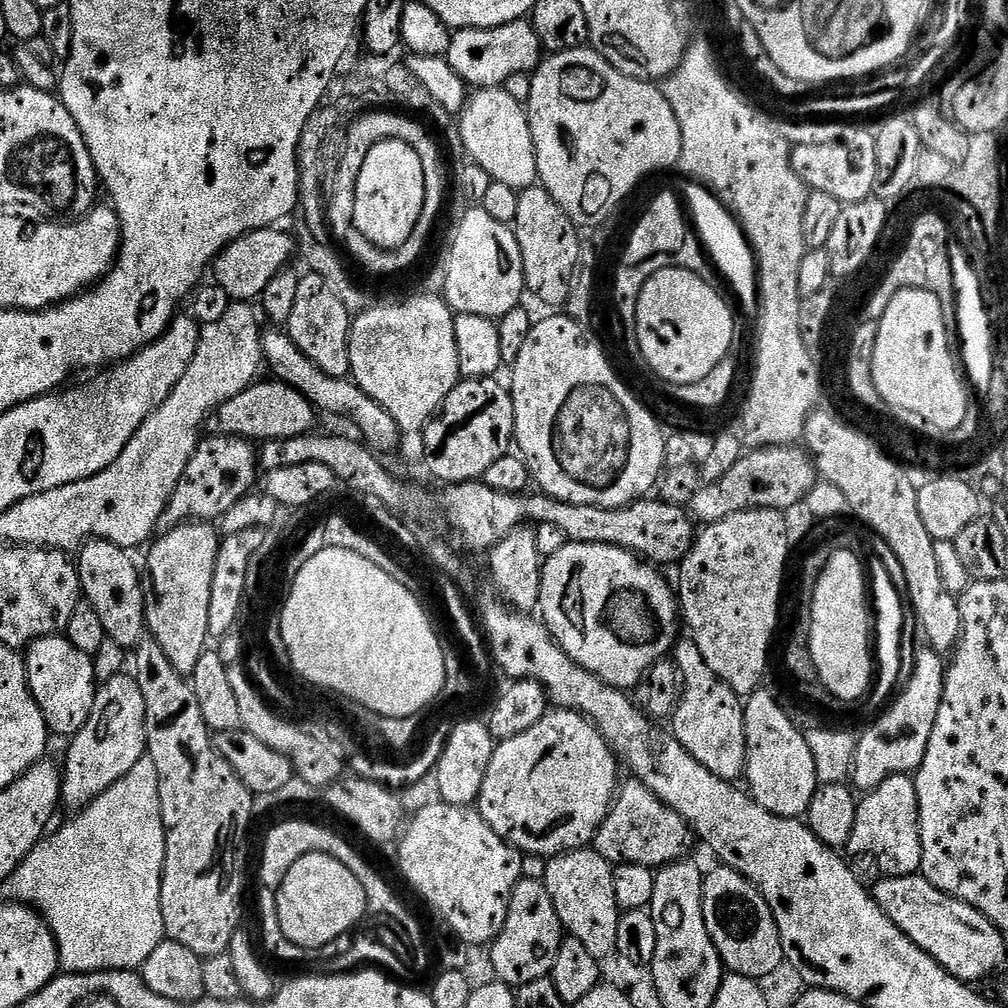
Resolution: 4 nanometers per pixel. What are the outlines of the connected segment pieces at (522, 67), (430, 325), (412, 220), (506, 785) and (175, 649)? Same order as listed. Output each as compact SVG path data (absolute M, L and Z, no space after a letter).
M527 19L515 20L497 28L461 28L452 32L446 57L448 65L465 84L476 90L498 88L514 74L532 74L542 63L542 45Z
M443 295L412 296L401 304L384 304L381 308L370 306L361 316L352 320L348 335L350 350L350 376L367 396L374 398L400 428L401 433L423 433L433 417L440 412L444 399L462 379L458 362L458 342L454 338L456 316Z
M406 140L380 142L366 154L354 198L353 224L368 241L381 250L398 250L414 234L426 198L422 158Z
M552 710L526 734L501 740L492 749L490 766L482 782L478 811L500 837L530 856L551 858L591 845L600 823L616 799L616 768L618 761L604 736L579 712Z
M189 522L163 533L159 538L160 541L157 539L147 549L148 572L146 568L147 583L144 584L146 628L151 639L162 646L162 654L166 654L170 666L188 678L210 643L210 586L214 582L214 562L218 558L222 536L211 523Z

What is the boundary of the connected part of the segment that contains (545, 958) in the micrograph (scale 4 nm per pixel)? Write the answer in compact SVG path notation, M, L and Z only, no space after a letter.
M521 878L510 898L510 910L506 910L506 922L490 945L492 968L496 971L495 979L501 984L519 986L526 982L534 982L543 976L548 976L554 966L554 958L558 958L560 942L565 939L565 936L566 933L558 918L558 910L554 910L554 902L546 890L543 880Z

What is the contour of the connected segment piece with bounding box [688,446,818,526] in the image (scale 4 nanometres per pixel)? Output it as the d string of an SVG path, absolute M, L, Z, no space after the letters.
M798 446L753 449L741 456L738 464L718 483L701 485L689 504L688 512L697 523L700 521L706 526L721 521L722 518L728 517L730 514L742 513L750 509L764 508L786 512L789 511L788 508L794 507L799 501L800 503L805 501L809 490L817 482L816 467L805 449Z

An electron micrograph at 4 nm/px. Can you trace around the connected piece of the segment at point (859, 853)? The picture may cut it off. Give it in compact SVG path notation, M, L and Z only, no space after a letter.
M911 775L891 776L882 782L882 786L873 788L857 803L854 830L850 834L850 842L846 849L853 861L873 860L881 877L910 876L921 871L922 838L920 837L920 807L916 793L916 781Z

